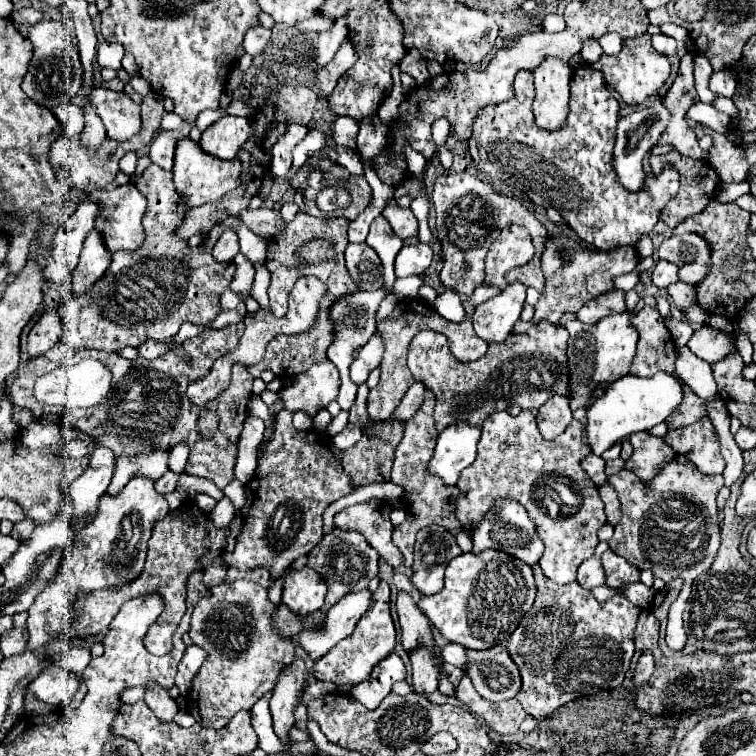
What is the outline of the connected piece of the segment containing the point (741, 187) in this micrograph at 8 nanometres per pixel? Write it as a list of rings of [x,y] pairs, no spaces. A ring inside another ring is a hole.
[[[748,182],[722,184],[718,194],[716,194],[716,200],[722,202],[722,204],[730,204],[730,202],[734,202],[736,198],[748,194],[748,192],[750,192]]]

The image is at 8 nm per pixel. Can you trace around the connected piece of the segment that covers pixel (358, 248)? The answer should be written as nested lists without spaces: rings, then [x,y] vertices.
[[[348,244],[346,266],[350,270],[352,280],[362,290],[380,290],[384,286],[380,258],[368,244]]]

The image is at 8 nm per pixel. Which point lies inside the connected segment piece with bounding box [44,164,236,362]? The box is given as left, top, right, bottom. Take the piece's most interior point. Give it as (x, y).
(147, 293)

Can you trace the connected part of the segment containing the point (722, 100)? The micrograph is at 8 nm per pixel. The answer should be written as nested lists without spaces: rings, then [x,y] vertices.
[[[718,95],[712,105],[717,108],[717,110],[728,114],[728,116],[734,116],[734,114],[736,114],[736,108],[734,108],[734,104],[732,104],[732,99],[730,98]]]

